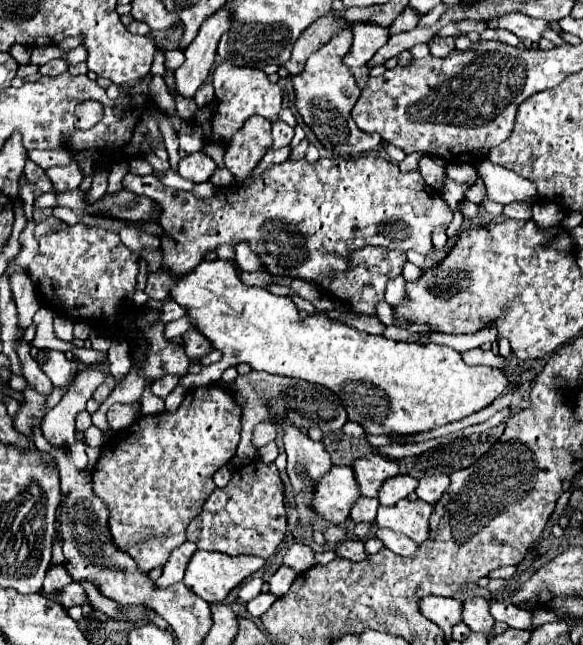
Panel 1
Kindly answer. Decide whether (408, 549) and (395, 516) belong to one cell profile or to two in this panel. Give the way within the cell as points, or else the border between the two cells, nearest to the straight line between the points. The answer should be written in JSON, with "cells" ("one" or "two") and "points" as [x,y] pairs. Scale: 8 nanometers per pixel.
{"cells":"two","points":[[374,527],[391,529],[392,531],[404,534],[406,537],[412,539],[412,541],[415,541],[419,546]]}

